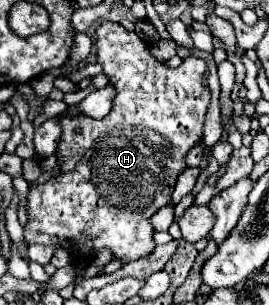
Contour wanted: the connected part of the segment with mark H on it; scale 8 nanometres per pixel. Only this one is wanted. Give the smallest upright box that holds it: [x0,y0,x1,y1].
[24,21,210,265]

